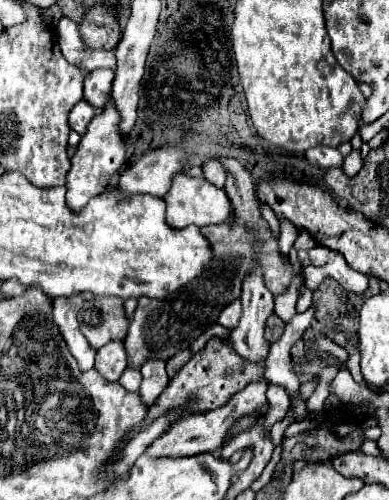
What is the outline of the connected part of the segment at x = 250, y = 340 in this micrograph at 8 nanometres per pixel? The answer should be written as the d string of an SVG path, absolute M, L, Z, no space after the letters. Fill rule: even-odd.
M256 268L242 286L242 318L230 334L230 346L248 362L262 362L270 350L264 338L268 316L274 312L274 294L264 286L260 268Z

